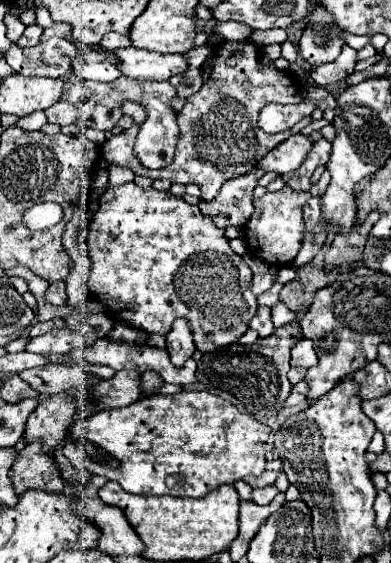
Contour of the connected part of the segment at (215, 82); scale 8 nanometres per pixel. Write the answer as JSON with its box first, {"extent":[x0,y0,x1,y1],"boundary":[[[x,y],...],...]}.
{"extent":[101,41,303,201],"boundary":[[[245,41],[223,43],[211,71],[211,79],[203,85],[199,93],[187,99],[185,107],[177,113],[177,123],[181,137],[177,143],[175,159],[163,171],[147,171],[139,167],[139,161],[133,155],[133,143],[137,137],[137,125],[125,129],[121,135],[111,137],[101,145],[101,155],[111,165],[127,167],[135,175],[151,179],[169,179],[171,183],[195,183],[199,185],[203,199],[211,201],[219,193],[221,185],[233,177],[249,173],[263,155],[273,147],[283,143],[287,137],[299,131],[281,131],[275,135],[263,133],[257,125],[259,111],[269,103],[301,103],[303,95],[299,85],[283,71],[277,71],[273,65],[263,65],[259,59],[259,47],[249,43],[249,55],[245,53]]]}

